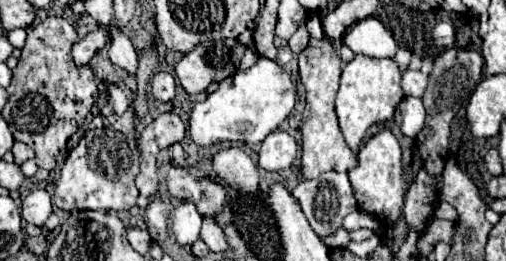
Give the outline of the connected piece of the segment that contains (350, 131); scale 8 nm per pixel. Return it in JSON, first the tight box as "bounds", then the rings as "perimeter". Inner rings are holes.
{"bounds":[335,55,405,153],"perimeter":[[[355,55],[355,59],[343,67],[341,87],[335,105],[341,133],[353,153],[359,151],[371,125],[393,119],[399,101],[405,97],[399,81],[401,81],[401,69],[393,59],[373,59],[365,55]]]}

